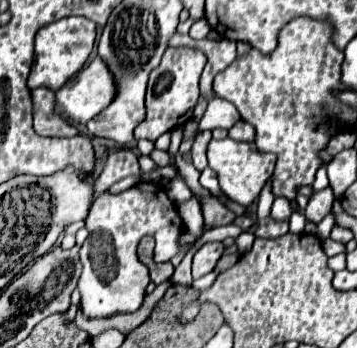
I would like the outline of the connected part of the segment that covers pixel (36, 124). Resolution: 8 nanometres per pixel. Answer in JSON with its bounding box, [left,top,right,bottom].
[33,89,79,137]

